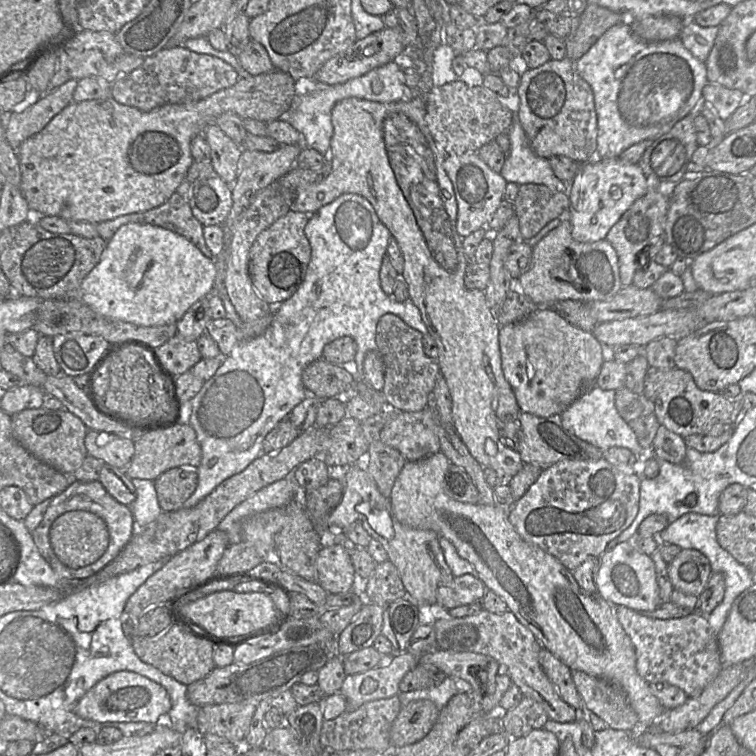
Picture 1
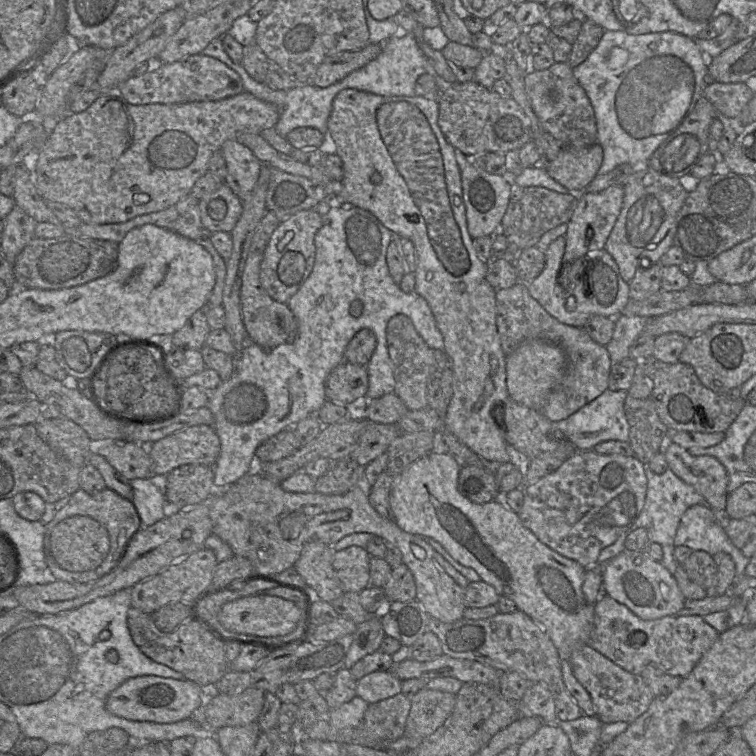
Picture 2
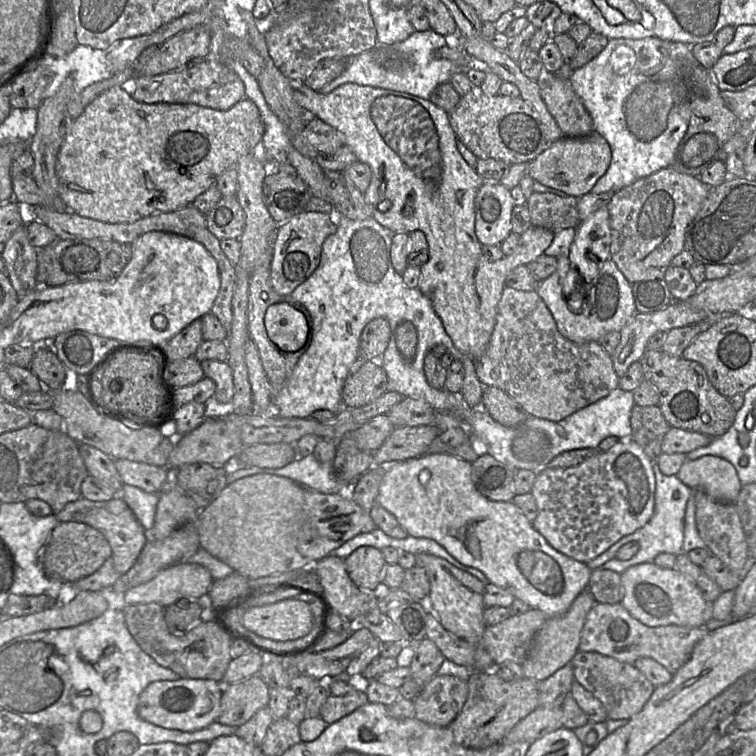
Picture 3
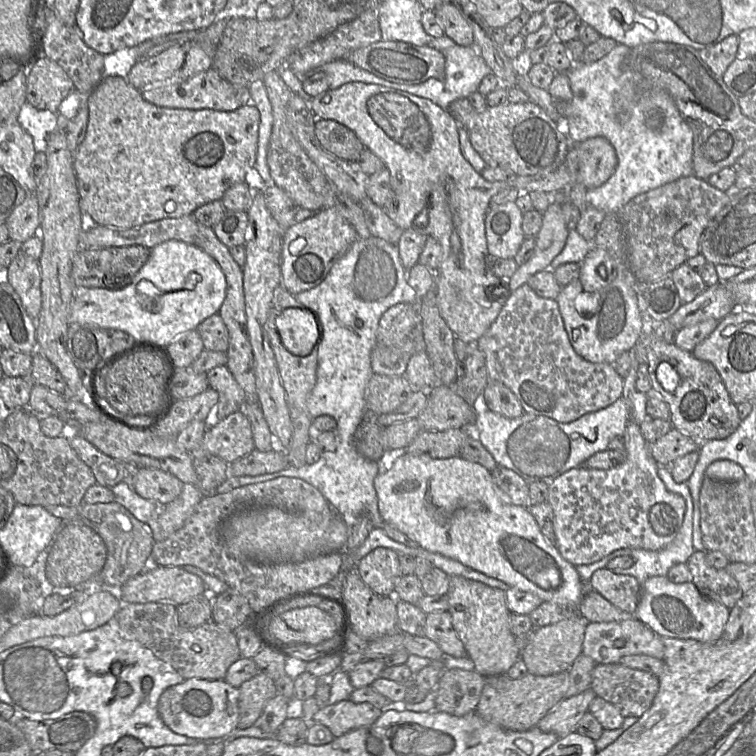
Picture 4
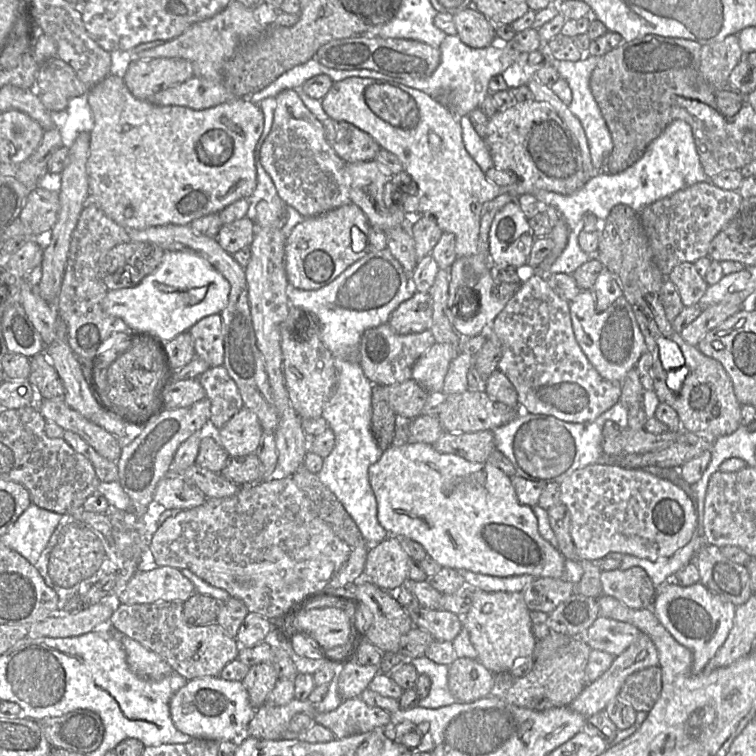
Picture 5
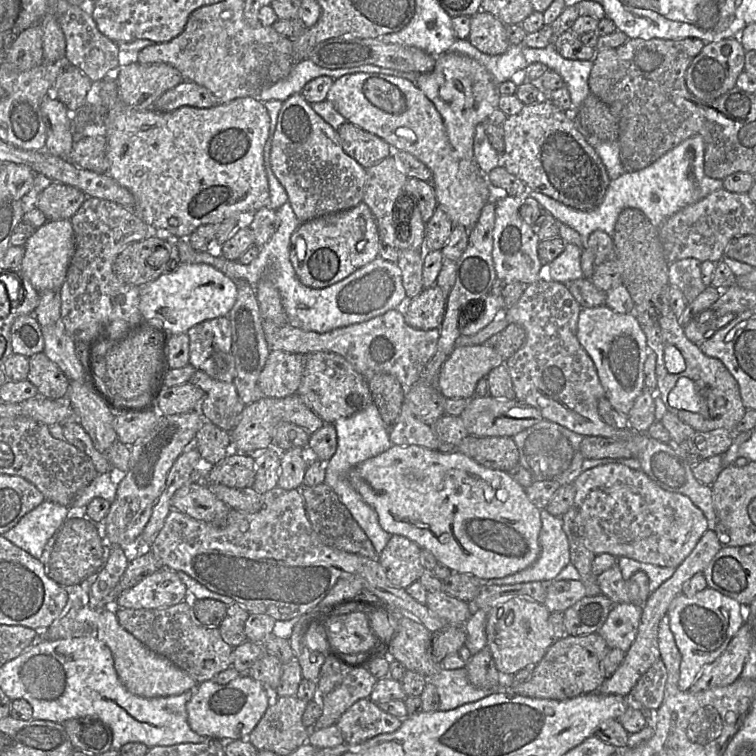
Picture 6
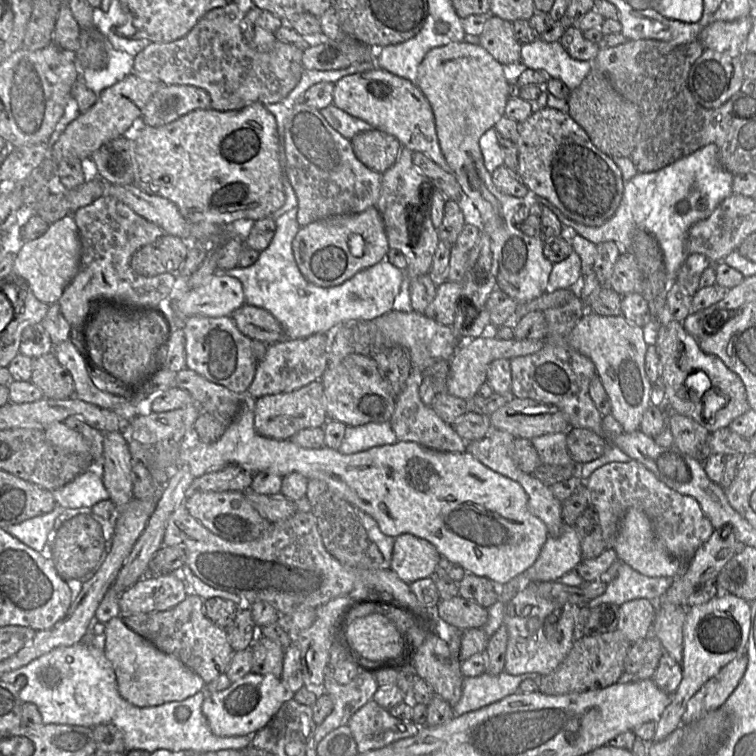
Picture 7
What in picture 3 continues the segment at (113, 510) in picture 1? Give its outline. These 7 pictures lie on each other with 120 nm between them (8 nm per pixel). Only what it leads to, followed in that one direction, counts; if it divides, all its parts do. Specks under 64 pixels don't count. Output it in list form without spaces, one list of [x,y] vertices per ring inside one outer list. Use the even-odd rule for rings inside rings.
[[[104,508],[92,509],[86,511],[86,513],[77,513],[75,521],[70,522],[82,522],[97,529],[104,535],[112,550],[111,558],[114,568],[120,574],[125,574],[132,568],[147,544],[147,530],[143,528],[131,509],[125,509],[118,514],[113,514]]]

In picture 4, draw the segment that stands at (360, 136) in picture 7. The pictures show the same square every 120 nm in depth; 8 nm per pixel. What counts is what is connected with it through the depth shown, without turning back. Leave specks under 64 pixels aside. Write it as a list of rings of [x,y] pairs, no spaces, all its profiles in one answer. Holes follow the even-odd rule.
[[[316,118],[315,135],[323,149],[339,159],[357,161],[366,149],[352,130],[335,120]]]

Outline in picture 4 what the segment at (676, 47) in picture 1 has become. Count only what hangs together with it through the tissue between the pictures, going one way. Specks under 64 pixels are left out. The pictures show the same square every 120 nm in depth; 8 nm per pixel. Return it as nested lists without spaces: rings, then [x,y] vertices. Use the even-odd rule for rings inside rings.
[[[618,43],[614,49],[612,49],[607,55],[601,59],[594,61],[589,64],[574,64],[566,74],[569,79],[571,90],[573,93],[573,98],[569,102],[566,110],[566,117],[562,117],[562,126],[566,131],[571,142],[582,142],[592,137],[604,137],[606,138],[611,145],[614,147],[616,156],[617,156],[617,166],[614,173],[610,178],[594,189],[588,190],[587,192],[587,201],[589,206],[597,208],[598,210],[603,211],[605,214],[609,212],[618,212],[625,204],[627,204],[632,198],[636,197],[639,194],[648,192],[652,189],[658,188],[664,184],[673,182],[682,177],[688,177],[694,175],[693,173],[693,134],[687,124],[687,122],[681,116],[677,106],[675,105],[672,97],[664,90],[651,90],[648,94],[637,95],[635,89],[633,88],[633,72],[634,70],[628,66],[628,54],[630,48],[625,44]]]

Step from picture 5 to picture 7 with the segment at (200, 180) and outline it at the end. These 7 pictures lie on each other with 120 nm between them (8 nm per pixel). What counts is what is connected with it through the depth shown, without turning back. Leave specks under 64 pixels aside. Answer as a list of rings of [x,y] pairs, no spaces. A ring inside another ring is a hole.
[[[251,103],[235,111],[217,111],[211,108],[194,110],[160,127],[139,122],[132,132],[132,139],[137,163],[134,185],[147,194],[173,202],[189,222],[247,225],[272,217],[285,202],[277,124],[274,116],[261,103]]]

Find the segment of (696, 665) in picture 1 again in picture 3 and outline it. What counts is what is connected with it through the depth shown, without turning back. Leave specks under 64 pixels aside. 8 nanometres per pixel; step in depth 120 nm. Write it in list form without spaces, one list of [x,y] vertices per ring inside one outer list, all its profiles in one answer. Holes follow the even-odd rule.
[[[596,602],[589,611],[580,637],[579,650],[597,652],[619,662],[633,664],[637,659],[648,657],[656,660],[671,674],[675,674],[691,656],[695,645],[707,634],[705,627],[666,625],[650,627],[634,618],[621,603],[605,604]]]

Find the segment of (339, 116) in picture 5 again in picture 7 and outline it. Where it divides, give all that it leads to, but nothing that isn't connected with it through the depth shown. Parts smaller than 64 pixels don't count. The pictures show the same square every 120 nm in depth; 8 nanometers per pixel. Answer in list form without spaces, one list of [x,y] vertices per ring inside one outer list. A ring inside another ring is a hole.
[[[372,69],[339,79],[333,87],[333,105],[347,114],[359,118],[374,129],[394,136],[403,147],[413,152],[421,152],[446,172],[452,172],[438,142],[433,111],[421,90],[407,79],[398,77],[382,69]]]

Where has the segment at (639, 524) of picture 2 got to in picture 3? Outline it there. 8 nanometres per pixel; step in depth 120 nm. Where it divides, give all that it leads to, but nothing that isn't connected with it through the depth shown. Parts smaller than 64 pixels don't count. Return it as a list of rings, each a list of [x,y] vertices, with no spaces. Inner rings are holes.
[[[654,460],[653,470],[656,478],[654,514],[643,527],[632,534],[626,535],[627,541],[622,543],[622,546],[624,546],[632,541],[637,542],[639,544],[638,552],[629,560],[613,558],[597,569],[607,569],[622,574],[631,566],[654,562],[654,558],[660,553],[666,552],[678,555],[682,552],[686,506],[691,495],[695,504],[695,491],[685,485],[676,475],[667,476],[663,474],[656,460]]]

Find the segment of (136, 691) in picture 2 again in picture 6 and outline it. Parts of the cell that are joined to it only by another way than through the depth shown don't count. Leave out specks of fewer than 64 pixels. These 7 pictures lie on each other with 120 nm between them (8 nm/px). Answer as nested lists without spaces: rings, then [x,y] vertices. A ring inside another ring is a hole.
[[[241,674],[227,684],[208,680],[196,686],[186,705],[188,724],[201,736],[217,740],[241,740],[251,733],[269,705],[270,691],[247,674]]]

